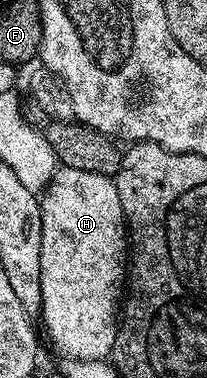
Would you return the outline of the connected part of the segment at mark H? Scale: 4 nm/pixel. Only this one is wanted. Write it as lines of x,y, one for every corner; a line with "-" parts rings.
59,166
40,199
40,319
49,339
71,360
99,361
111,356
128,266
127,225
115,180
97,172

